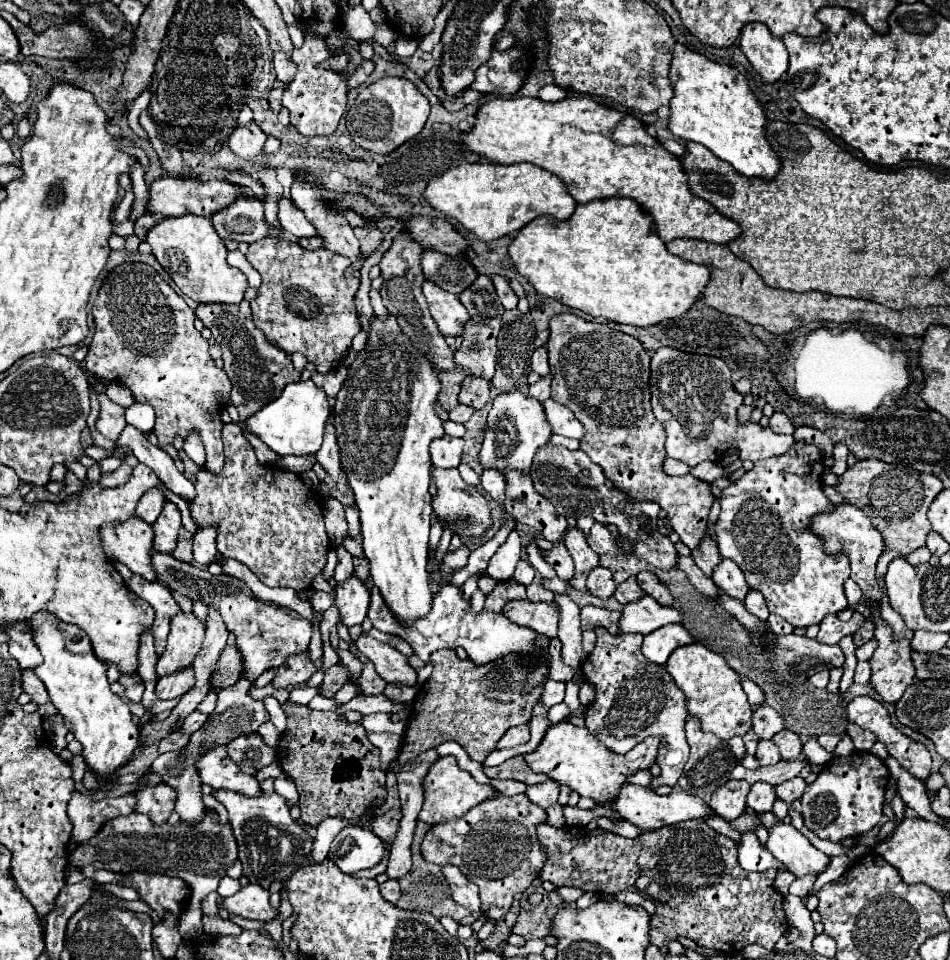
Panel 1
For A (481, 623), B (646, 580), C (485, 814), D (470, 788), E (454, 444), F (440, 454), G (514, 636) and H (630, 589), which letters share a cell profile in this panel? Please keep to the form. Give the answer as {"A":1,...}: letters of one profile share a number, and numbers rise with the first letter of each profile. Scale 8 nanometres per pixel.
{"A":1,"B":2,"C":3,"D":4,"E":5,"F":5,"G":1,"H":6}

